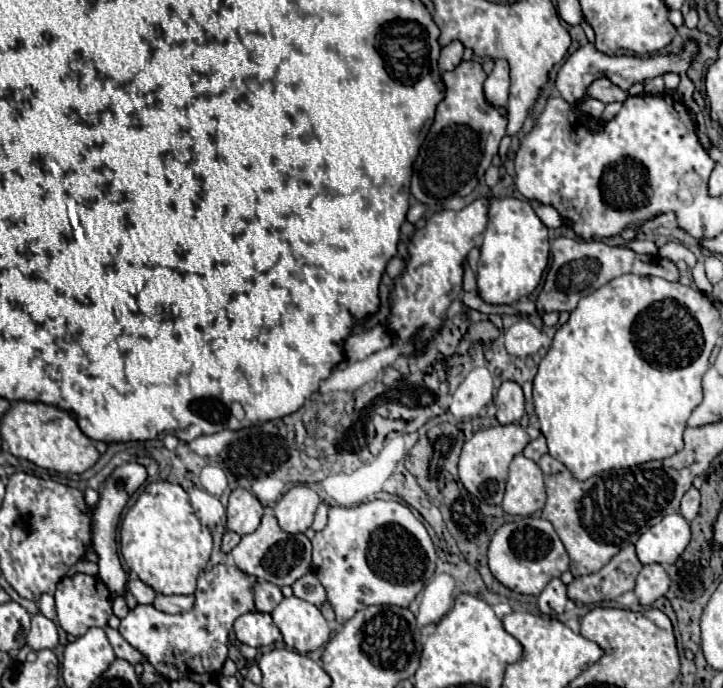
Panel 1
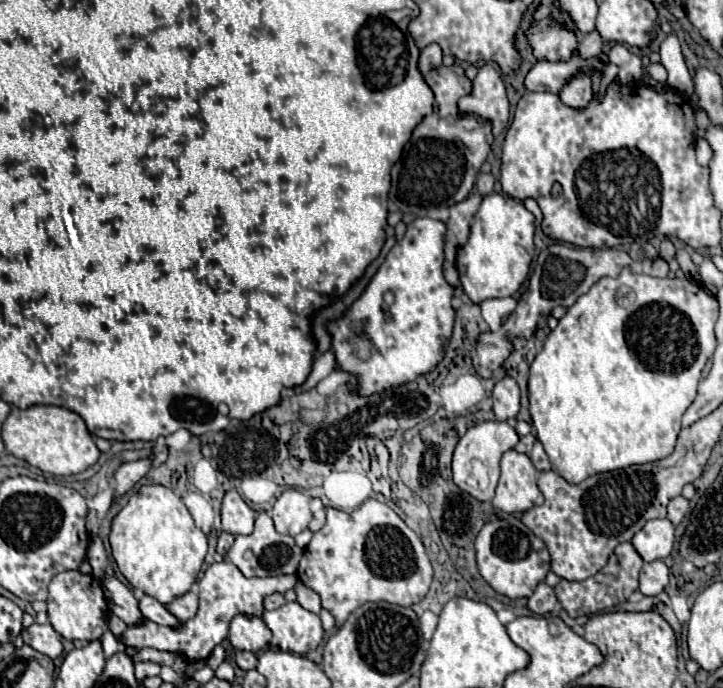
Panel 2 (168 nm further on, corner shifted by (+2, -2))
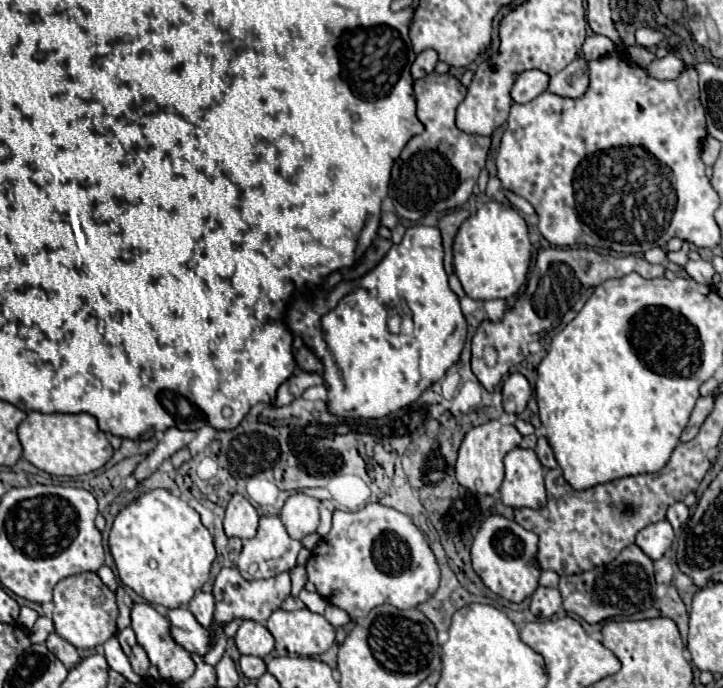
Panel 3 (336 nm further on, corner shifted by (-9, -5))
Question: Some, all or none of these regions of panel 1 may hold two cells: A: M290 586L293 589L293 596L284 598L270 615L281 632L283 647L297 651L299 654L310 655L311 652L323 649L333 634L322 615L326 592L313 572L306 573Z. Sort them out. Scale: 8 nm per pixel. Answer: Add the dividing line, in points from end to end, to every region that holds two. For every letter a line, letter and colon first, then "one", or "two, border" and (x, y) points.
A: two, border (293, 596), (307, 600), (321, 610)

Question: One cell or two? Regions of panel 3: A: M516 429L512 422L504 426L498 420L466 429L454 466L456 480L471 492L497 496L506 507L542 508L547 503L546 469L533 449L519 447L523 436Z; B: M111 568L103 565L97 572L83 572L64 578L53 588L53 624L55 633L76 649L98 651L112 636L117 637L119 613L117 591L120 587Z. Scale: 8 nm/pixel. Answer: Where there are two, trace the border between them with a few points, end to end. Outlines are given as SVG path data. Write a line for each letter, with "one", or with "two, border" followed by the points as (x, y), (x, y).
A: two, border (518, 447), (514, 447), (503, 458), (504, 475), (497, 489), (497, 496)
B: two, border (96, 572), (101, 581), (115, 594)

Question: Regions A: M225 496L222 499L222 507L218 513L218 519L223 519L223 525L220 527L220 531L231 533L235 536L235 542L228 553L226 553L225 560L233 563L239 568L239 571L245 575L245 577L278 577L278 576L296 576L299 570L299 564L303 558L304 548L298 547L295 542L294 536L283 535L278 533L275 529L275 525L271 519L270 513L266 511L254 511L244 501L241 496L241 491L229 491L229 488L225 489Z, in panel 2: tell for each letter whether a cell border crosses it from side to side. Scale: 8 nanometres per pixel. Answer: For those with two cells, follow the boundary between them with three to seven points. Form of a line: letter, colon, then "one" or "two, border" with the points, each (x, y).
A: two, border (256, 512), (253, 530), (246, 535), (237, 534), (235, 536)

